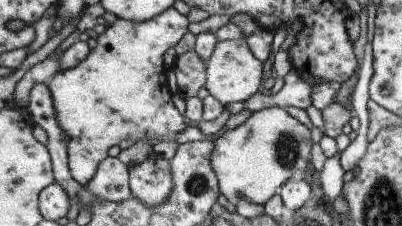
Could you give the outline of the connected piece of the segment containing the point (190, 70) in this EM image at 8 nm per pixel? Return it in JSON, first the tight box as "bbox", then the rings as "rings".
{"bbox":[173,51,206,99],"rings":[[[193,51],[177,56],[173,64],[178,92],[187,99],[198,94],[206,83],[206,65]]]}

